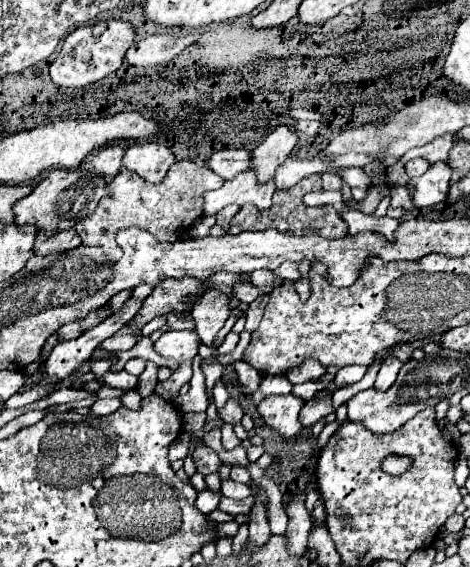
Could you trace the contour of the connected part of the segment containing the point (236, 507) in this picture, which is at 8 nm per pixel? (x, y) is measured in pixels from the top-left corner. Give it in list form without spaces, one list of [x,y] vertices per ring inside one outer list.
[[[248,495],[248,497],[246,497],[246,499],[242,499],[242,501],[222,497],[222,501],[220,501],[220,507],[218,507],[218,509],[226,511],[226,513],[230,513],[230,515],[250,515],[252,507],[254,507],[254,497],[252,497],[252,495]]]

